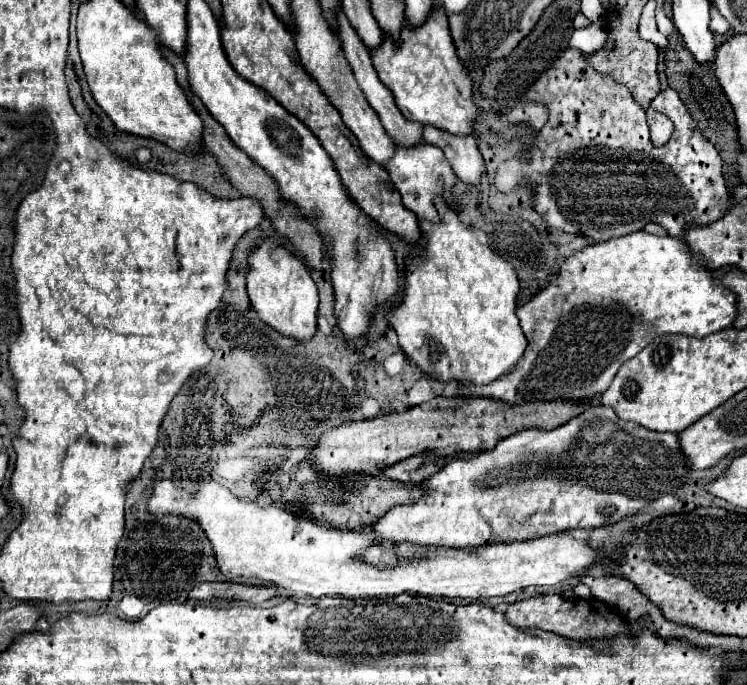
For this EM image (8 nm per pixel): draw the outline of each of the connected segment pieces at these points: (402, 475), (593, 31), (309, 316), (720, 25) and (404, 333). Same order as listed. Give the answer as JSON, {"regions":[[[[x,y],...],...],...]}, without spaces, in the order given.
{"regions":[[[[420,453],[420,455],[414,455],[414,457],[408,457],[408,459],[404,459],[404,461],[398,461],[398,463],[394,463],[392,467],[388,467],[388,469],[384,469],[384,475],[388,475],[390,479],[396,479],[396,481],[408,481],[410,479],[410,475],[424,463],[424,459],[426,459],[426,453]]],[[[591,23],[587,28],[574,30],[568,47],[592,54],[604,46],[608,37],[606,35],[604,26]]],[[[262,241],[250,253],[250,271],[246,275],[248,295],[260,321],[264,321],[274,331],[284,337],[292,337],[298,343],[308,343],[316,335],[316,315],[318,315],[318,287],[312,281],[308,269],[300,259],[292,257],[282,245],[272,241]]],[[[712,7],[712,11],[710,11],[710,17],[712,17],[712,21],[710,21],[710,27],[712,27],[712,31],[714,31],[714,33],[726,33],[726,31],[730,29],[730,25],[726,23],[726,19],[720,15],[720,11],[718,11],[716,7]]],[[[444,207],[444,223],[440,223],[440,227],[420,223],[420,229],[428,241],[426,255],[408,261],[404,299],[388,313],[388,321],[394,327],[406,357],[428,377],[442,383],[448,383],[452,377],[460,385],[488,385],[512,371],[528,347],[528,339],[522,333],[516,315],[520,291],[516,271],[506,259],[490,249],[484,231],[464,227],[460,217],[448,207]]]]}

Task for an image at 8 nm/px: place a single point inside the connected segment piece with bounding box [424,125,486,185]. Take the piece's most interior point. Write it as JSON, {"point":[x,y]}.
{"point":[462,153]}

